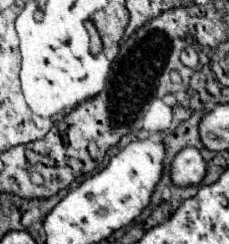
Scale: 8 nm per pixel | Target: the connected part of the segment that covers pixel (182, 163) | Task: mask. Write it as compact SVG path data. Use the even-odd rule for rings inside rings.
M194 147L182 149L170 165L170 179L176 187L198 185L204 179L204 175L206 175L204 159L200 157L198 149L194 149Z

